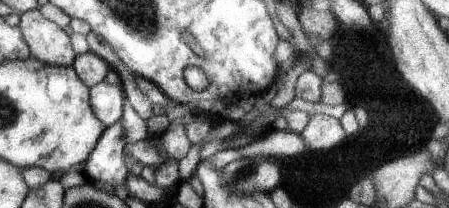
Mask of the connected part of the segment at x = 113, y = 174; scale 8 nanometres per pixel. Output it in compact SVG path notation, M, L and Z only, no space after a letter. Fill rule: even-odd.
M119 120L105 130L97 148L90 154L85 163L83 176L90 184L103 182L115 186L124 184L129 169L123 163L123 154L126 146L124 126Z

